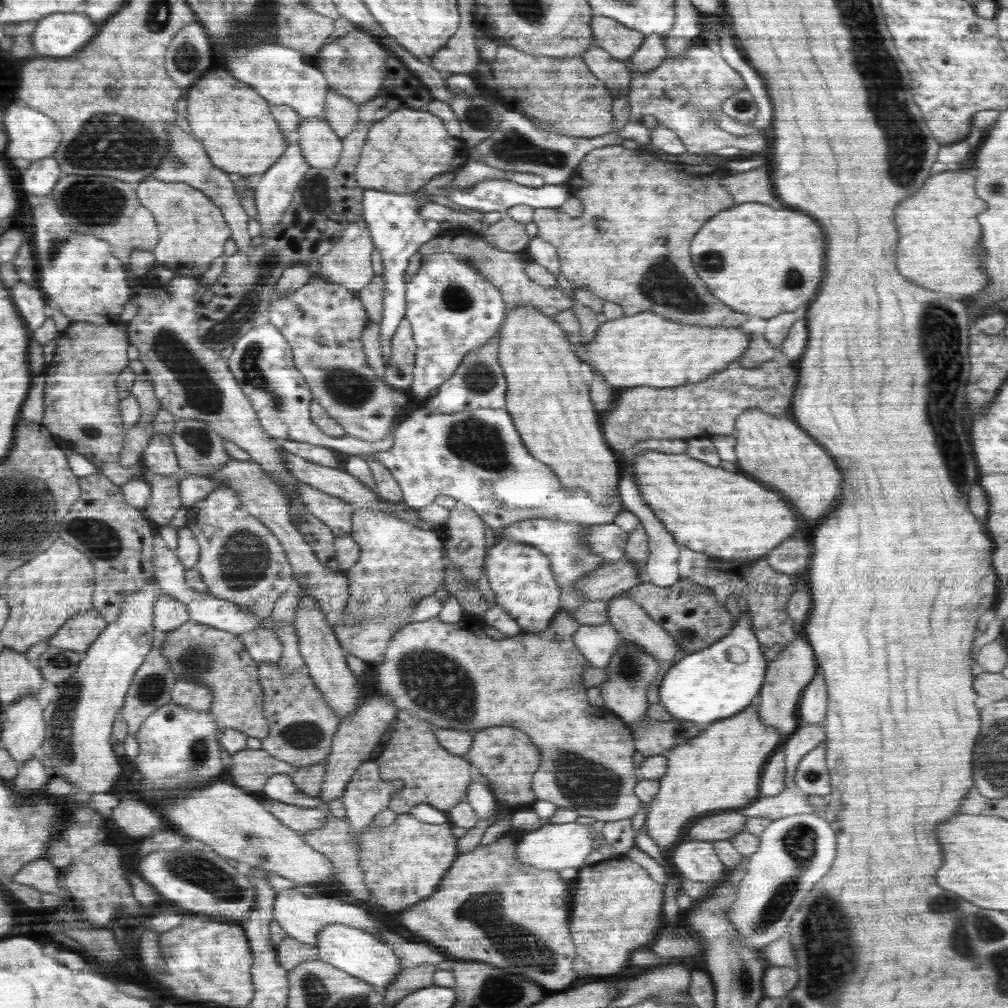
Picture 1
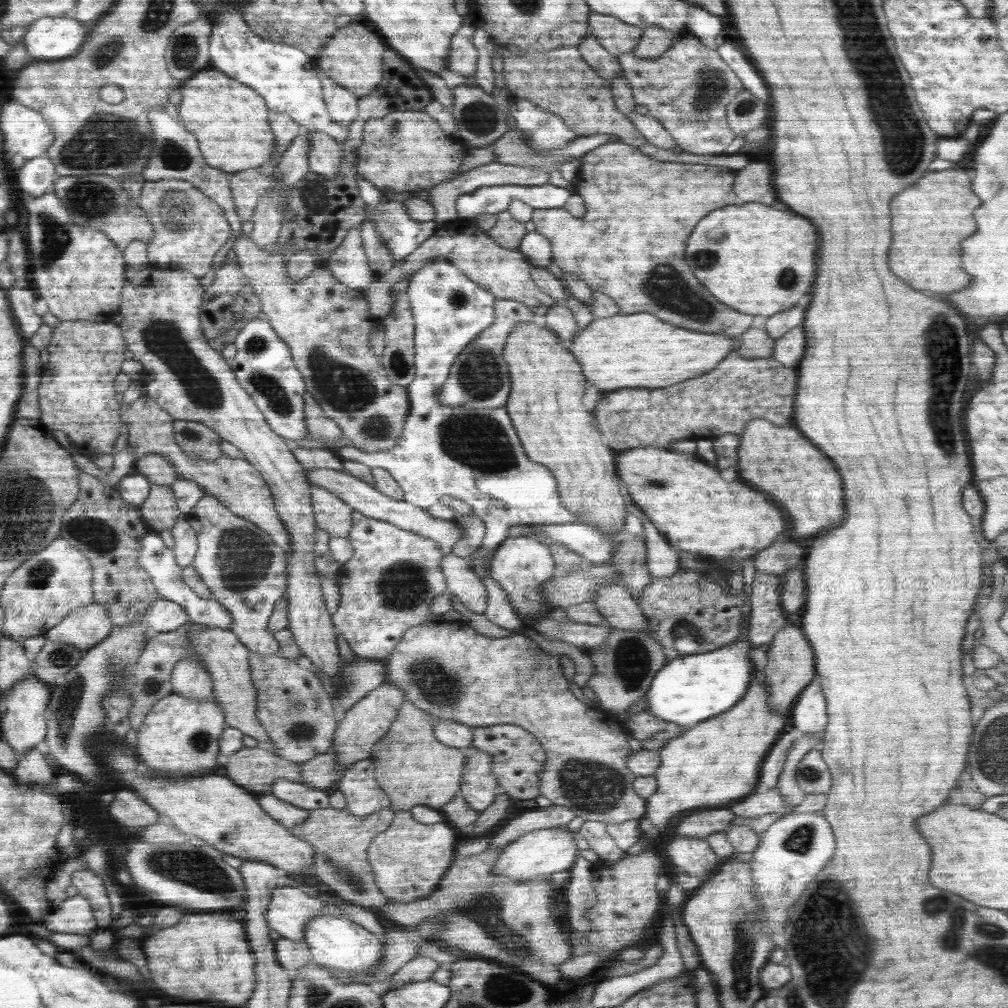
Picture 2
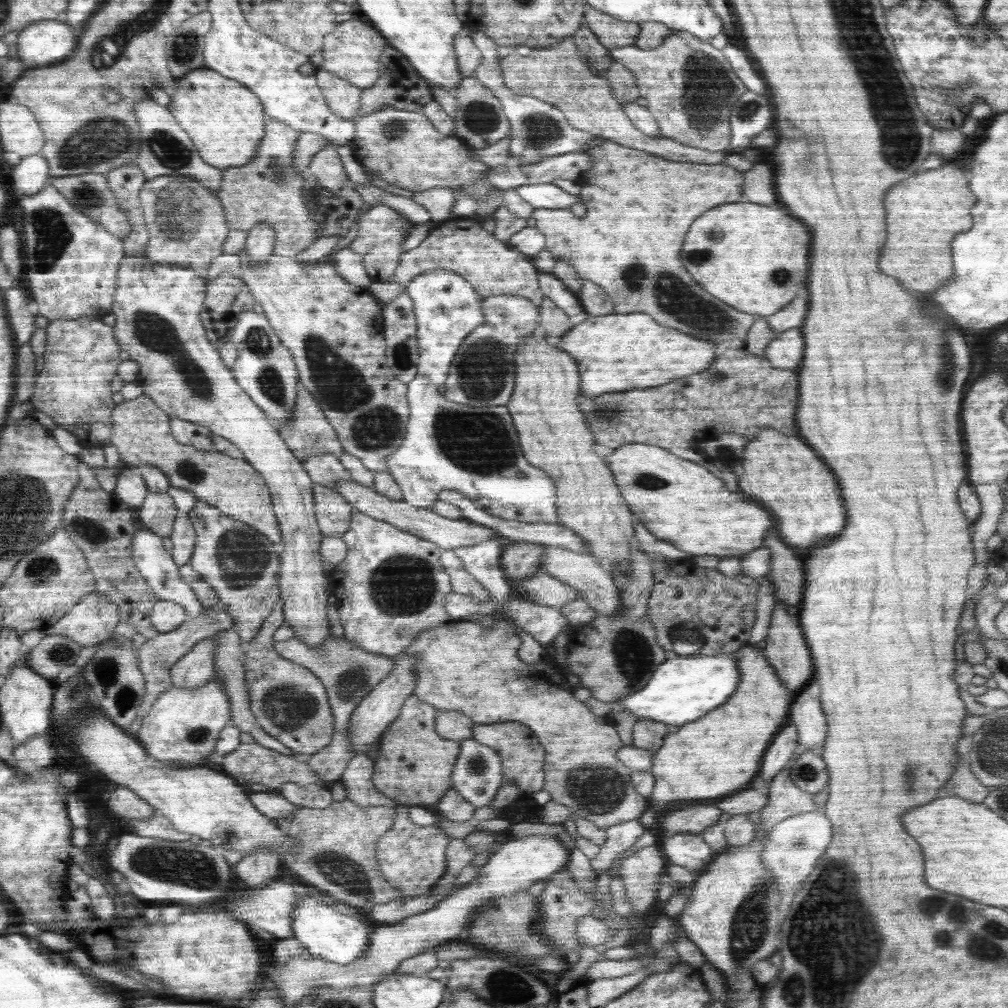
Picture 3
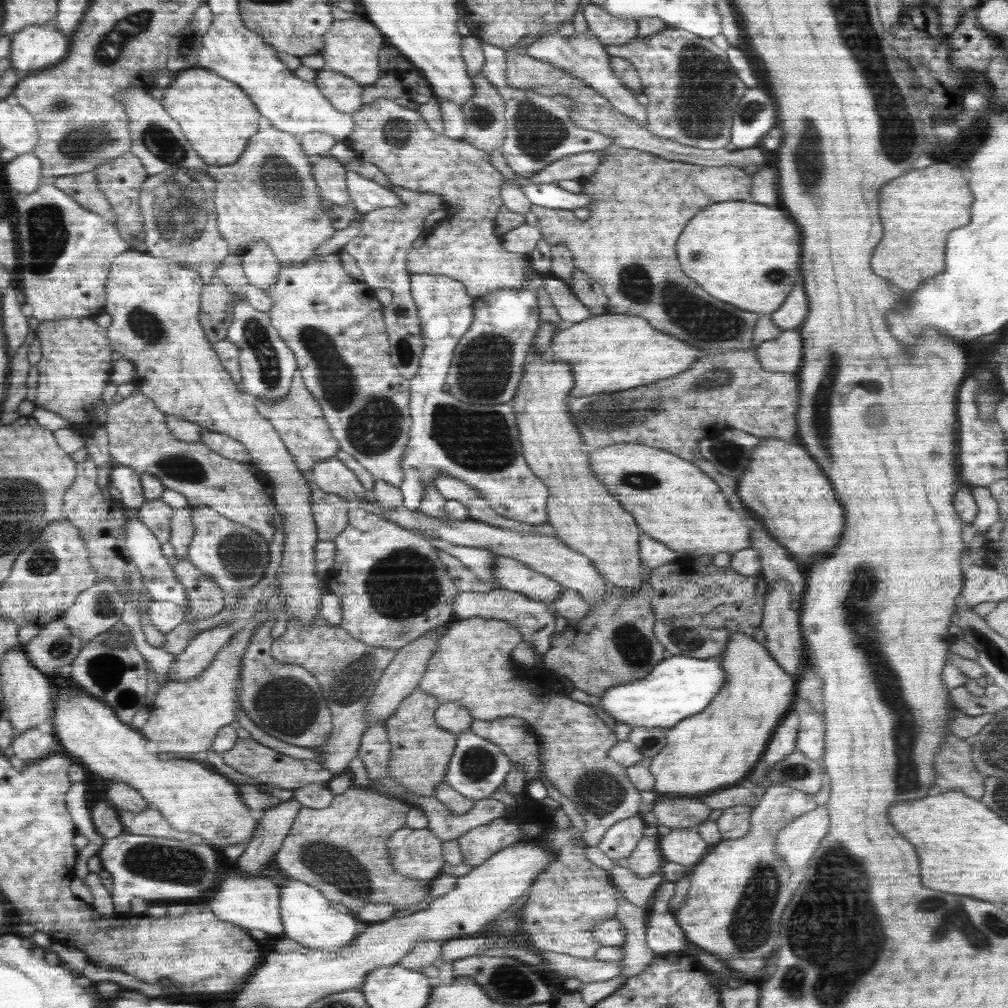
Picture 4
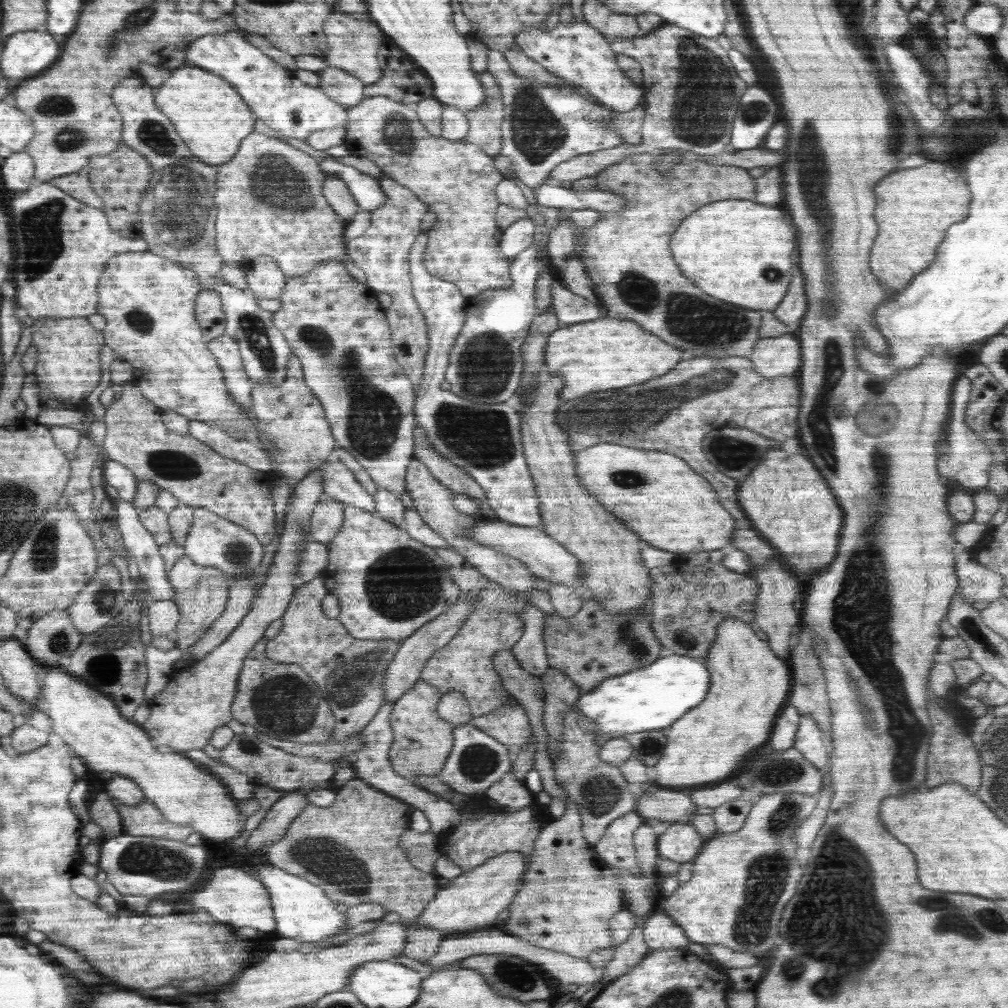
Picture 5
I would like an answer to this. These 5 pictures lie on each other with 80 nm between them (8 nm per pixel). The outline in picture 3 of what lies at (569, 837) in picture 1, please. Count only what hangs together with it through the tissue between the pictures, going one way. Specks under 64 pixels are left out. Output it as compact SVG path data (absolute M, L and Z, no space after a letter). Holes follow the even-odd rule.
M530 835L515 837L505 842L487 861L477 881L464 885L456 893L450 893L445 900L424 914L416 914L406 921L380 924L370 931L367 949L351 963L338 964L322 957L310 955L308 958L292 957L281 963L271 957L271 975L269 982L277 990L279 998L288 1006L296 1006L318 988L372 987L384 980L410 957L432 947L451 943L467 930L476 911L491 902L493 898L516 894L523 888L561 869L569 862L571 850L557 836Z

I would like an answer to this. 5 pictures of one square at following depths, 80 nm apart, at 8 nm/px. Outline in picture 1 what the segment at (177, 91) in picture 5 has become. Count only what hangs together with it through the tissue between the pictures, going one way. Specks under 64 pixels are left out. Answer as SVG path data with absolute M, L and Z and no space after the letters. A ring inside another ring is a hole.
M216 68L212 70L214 72L203 74L200 80L195 80L184 92L184 94L188 92L188 96L185 96L188 98L186 116L193 136L201 141L214 167L230 173L234 178L259 177L277 164L285 154L285 150L292 144L292 139L278 132L278 124L270 114L270 104L262 96L258 96L250 86L246 86L245 82L232 78L233 75L226 74L224 70L216 70Z

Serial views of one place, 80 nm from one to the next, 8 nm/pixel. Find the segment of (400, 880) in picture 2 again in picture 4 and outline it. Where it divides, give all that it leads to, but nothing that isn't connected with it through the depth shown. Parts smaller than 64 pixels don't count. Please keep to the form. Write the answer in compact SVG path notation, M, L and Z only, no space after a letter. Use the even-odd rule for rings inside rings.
M408 825L393 833L387 842L387 849L391 856L391 863L395 871L414 879L419 883L428 883L440 874L440 868L444 864L442 858L442 839L438 838L432 830L427 828L410 828Z

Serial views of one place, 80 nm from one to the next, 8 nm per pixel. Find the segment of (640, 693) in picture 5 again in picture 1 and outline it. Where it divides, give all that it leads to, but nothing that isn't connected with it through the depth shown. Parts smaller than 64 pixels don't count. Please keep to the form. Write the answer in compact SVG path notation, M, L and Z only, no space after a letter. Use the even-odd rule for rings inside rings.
M746 611L740 615L738 624L733 627L730 635L718 640L712 646L693 653L686 654L678 664L665 669L660 676L658 703L670 711L672 719L684 719L696 724L713 723L724 718L733 717L744 712L748 706L759 702L763 682L766 681L766 670L769 662L761 652L761 645L752 630L751 613Z

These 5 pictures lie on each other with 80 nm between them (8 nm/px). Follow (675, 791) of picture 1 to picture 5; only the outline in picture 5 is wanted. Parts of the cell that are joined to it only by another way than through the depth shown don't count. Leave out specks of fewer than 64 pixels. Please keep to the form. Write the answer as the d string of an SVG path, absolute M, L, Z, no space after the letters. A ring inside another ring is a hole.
M726 617L718 623L717 632L712 648L704 656L706 669L710 671L710 686L706 698L700 702L700 706L686 712L668 728L666 746L654 766L658 772L654 782L656 787L688 791L730 782L738 774L740 766L749 760L748 756L756 755L756 750L769 740L777 716L784 705L788 704L792 681L790 670L783 659L770 650L769 644L756 636L752 625L739 621L736 617Z

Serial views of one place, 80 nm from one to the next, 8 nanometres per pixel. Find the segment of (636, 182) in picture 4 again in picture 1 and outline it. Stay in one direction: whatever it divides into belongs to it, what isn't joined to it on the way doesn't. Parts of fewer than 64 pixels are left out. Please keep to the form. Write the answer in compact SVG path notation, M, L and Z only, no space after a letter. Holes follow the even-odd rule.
M621 144L591 150L572 176L567 185L572 196L578 198L586 208L582 216L570 218L560 208L535 208L533 222L538 226L537 237L556 247L560 270L573 291L586 288L595 296L620 306L625 316L650 311L690 326L741 326L747 321L749 316L718 302L718 298L708 292L706 283L694 272L688 254L692 236L696 236L710 218L737 205L722 186L722 181L728 176L723 167L705 169L700 165L662 162L649 157L640 148L630 150Z

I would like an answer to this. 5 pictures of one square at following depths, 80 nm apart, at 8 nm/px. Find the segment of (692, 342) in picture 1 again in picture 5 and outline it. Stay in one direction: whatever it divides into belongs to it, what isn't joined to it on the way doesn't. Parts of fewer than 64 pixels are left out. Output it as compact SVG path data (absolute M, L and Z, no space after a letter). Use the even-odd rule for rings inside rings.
M602 316L596 320L574 323L568 326L560 326L552 334L549 334L549 342L544 353L544 368L553 376L564 378L564 390L560 394L560 400L580 398L588 392L596 390L608 390L608 388L624 388L632 384L646 382L650 378L658 378L672 370L680 362L681 350L664 344L660 338L650 334L646 329L638 326L637 322Z

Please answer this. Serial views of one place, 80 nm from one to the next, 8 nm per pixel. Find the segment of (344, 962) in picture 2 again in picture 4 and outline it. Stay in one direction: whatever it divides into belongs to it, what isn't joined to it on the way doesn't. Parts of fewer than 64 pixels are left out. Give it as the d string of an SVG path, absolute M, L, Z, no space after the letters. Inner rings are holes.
M287 876L279 884L279 890L284 923L283 937L291 938L310 950L343 951L366 926L365 923L356 920L353 913L339 912L335 904L331 903L320 890L301 880Z

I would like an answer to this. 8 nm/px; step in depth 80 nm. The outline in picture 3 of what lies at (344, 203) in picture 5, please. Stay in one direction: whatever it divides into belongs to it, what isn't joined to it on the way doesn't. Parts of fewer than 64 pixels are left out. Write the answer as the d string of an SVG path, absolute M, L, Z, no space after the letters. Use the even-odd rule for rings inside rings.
M331 143L320 149L320 152L310 160L307 171L307 174L313 177L320 187L324 187L332 193L338 193L348 180L337 152L338 147L338 144Z

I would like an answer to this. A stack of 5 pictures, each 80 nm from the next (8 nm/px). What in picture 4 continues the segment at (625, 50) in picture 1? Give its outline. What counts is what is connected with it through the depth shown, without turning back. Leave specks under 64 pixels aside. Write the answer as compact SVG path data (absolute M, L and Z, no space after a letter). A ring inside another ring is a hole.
M588 4L583 8L591 34L603 45L621 45L637 36L637 19L623 19L612 16L601 6Z

